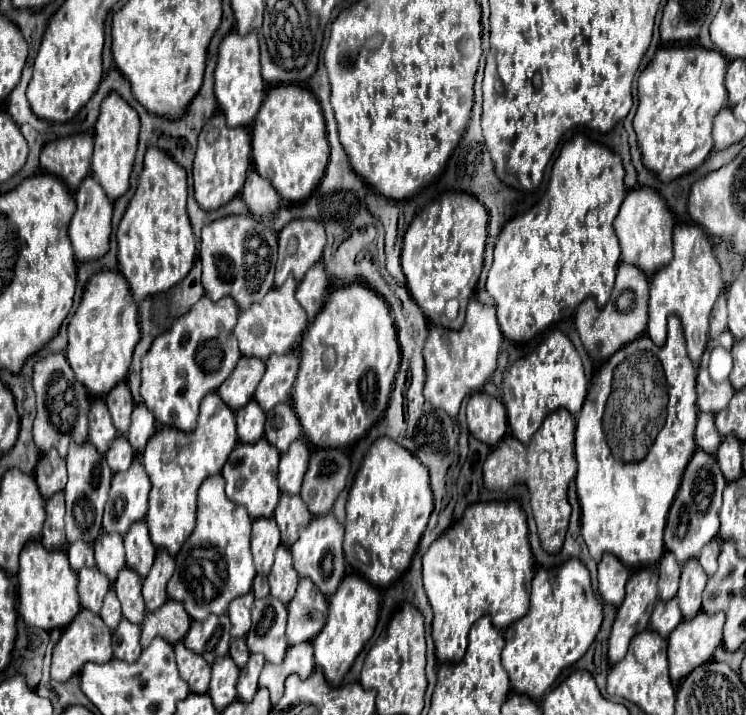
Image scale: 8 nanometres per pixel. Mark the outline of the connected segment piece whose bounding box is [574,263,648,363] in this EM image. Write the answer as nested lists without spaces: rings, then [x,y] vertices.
[[[620,263],[610,301],[602,309],[597,307],[593,298],[587,298],[579,305],[574,317],[574,325],[594,363],[608,361],[610,355],[614,355],[626,343],[632,343],[634,339],[646,333],[646,323],[648,323],[646,295],[648,295],[646,275],[642,275],[642,271],[638,271],[638,267],[634,265]]]

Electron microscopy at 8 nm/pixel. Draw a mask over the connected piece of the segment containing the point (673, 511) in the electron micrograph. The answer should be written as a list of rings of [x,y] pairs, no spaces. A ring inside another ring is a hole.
[[[702,449],[694,453],[690,459],[680,491],[668,511],[668,523],[664,531],[664,545],[680,565],[684,565],[688,559],[696,559],[706,543],[710,543],[720,529],[718,521],[718,507],[722,505],[722,491],[726,487],[726,479],[712,455],[706,455]]]

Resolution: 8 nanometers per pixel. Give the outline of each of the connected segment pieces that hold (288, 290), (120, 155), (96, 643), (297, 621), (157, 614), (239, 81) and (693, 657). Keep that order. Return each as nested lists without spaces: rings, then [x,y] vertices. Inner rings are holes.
[[[288,279],[282,287],[270,289],[266,293],[266,297],[262,299],[262,303],[254,303],[254,307],[240,313],[238,323],[234,327],[234,335],[238,339],[240,353],[244,357],[258,357],[258,359],[266,361],[274,353],[284,355],[302,337],[302,333],[308,325],[308,319],[300,307],[300,303],[296,301],[294,293],[296,293],[296,283],[294,283],[294,279]]]
[[[108,95],[102,103],[100,117],[96,121],[92,175],[94,179],[98,179],[98,183],[102,185],[110,201],[116,201],[118,197],[122,197],[130,187],[130,173],[136,157],[138,131],[140,131],[138,113],[120,95]]]
[[[82,609],[74,617],[74,621],[64,629],[60,641],[52,649],[52,679],[64,683],[72,675],[78,675],[88,661],[106,663],[110,659],[112,659],[112,633],[110,633],[110,629],[102,623],[102,619],[98,615]]]
[[[300,579],[294,599],[288,603],[288,629],[286,639],[290,645],[312,641],[318,631],[322,631],[328,617],[326,597],[310,583],[310,579]]]
[[[168,599],[158,611],[146,613],[144,623],[142,623],[142,647],[148,647],[148,643],[154,637],[162,637],[168,643],[176,645],[178,641],[184,639],[186,631],[190,629],[190,615],[186,613],[184,605],[180,601]]]
[[[236,31],[228,33],[218,47],[218,65],[214,71],[214,93],[230,127],[250,127],[266,95],[266,83],[260,75],[258,39],[254,35],[240,37]]]
[[[700,611],[694,619],[678,625],[678,631],[668,639],[670,679],[680,683],[694,667],[708,663],[714,649],[722,643],[724,615],[708,615]]]

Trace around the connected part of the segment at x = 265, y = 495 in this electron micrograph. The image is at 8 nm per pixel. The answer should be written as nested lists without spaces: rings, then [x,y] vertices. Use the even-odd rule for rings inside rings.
[[[260,439],[254,445],[238,443],[238,447],[230,453],[230,457],[222,469],[222,475],[226,479],[226,495],[230,495],[230,499],[234,499],[234,503],[242,503],[244,507],[248,507],[252,519],[274,515],[274,509],[280,499],[280,489],[276,483],[278,461],[280,461],[278,451],[274,451],[274,447],[270,447],[270,443],[266,443],[266,439]]]

